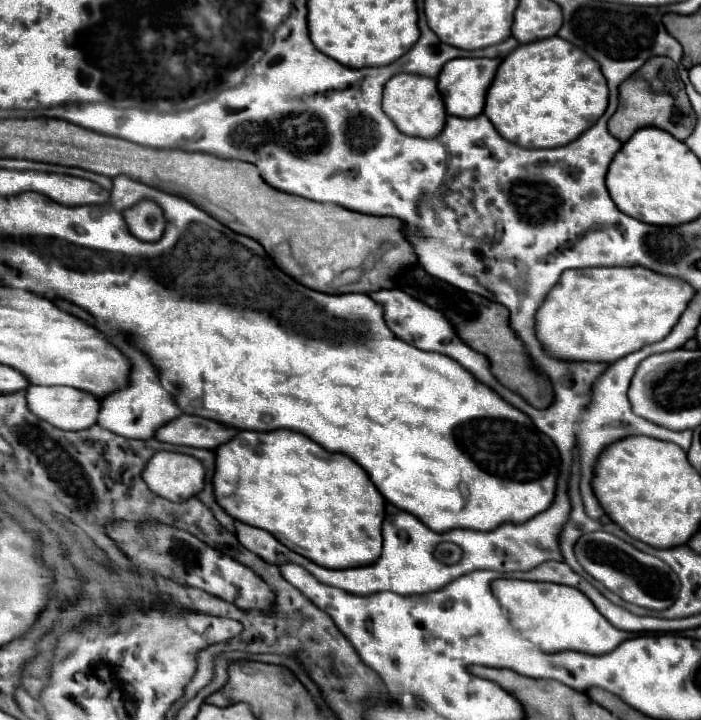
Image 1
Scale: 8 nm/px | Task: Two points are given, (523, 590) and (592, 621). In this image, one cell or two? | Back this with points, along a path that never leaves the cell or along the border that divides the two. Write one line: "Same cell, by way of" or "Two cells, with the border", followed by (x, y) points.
Same cell, by way of (558, 606)

